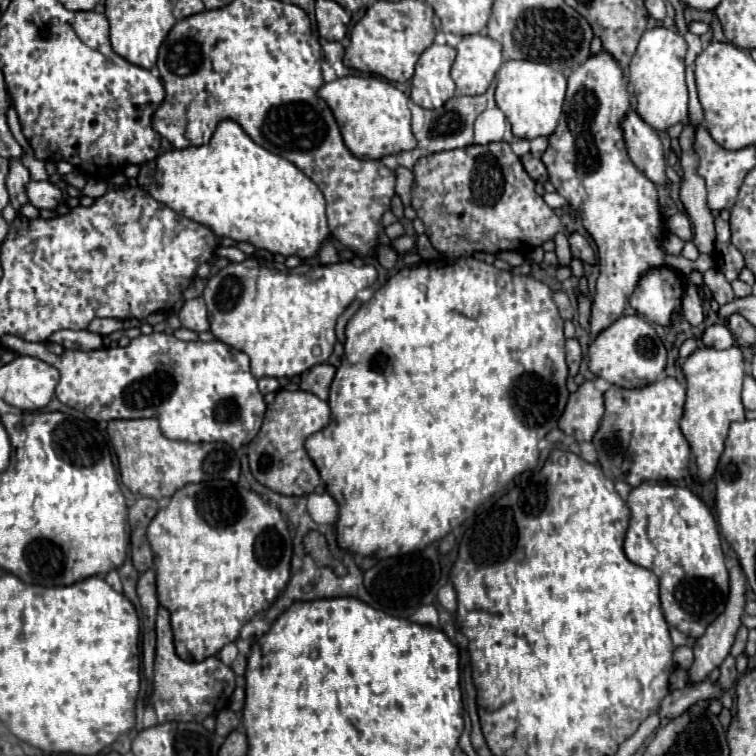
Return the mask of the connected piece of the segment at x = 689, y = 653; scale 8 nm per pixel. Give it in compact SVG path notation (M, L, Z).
M679 646L679 648L675 648L675 652L673 652L673 662L675 662L677 668L683 668L683 670L691 668L691 664L693 664L693 650L691 650L689 646Z

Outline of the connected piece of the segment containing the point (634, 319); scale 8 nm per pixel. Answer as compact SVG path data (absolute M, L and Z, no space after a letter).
M637 314L621 316L619 320L615 320L615 324L599 332L599 336L595 336L589 344L589 370L595 376L605 378L609 384L623 388L641 388L645 384L651 384L663 374L665 362L667 352L661 338L653 330L653 326L641 320Z

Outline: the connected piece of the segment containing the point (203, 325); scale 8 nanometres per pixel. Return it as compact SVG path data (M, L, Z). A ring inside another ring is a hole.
M193 298L183 304L179 310L179 320L183 328L195 330L195 332L205 332L209 330L209 318L207 318L207 308L203 298Z

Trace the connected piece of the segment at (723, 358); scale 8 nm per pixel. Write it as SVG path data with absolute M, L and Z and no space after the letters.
M733 346L729 350L699 348L683 362L683 374L687 380L687 400L683 404L681 430L691 446L691 452L695 454L697 478L701 484L705 484L715 474L729 424L741 422L745 418L745 408L741 404L741 384L745 376L741 348L739 346Z

